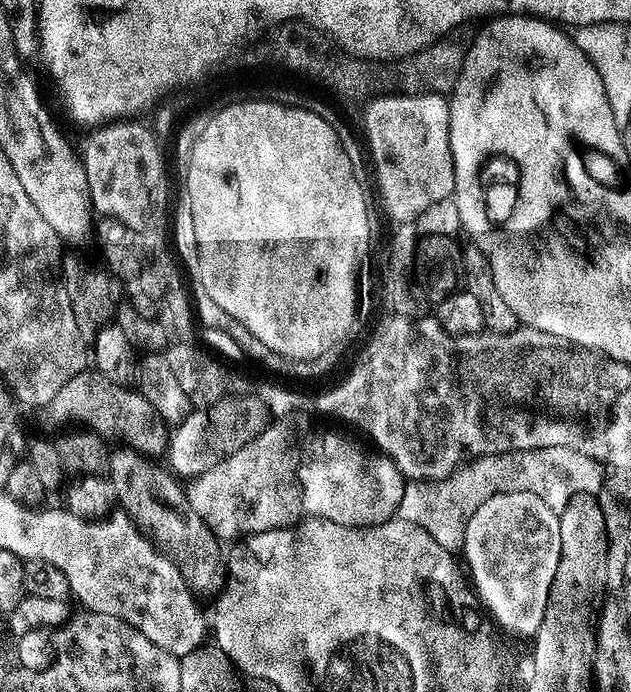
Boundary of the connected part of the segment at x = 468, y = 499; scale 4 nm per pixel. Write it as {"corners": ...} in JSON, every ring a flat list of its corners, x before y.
{"corners":[[562,446,535,448,523,454,507,458,481,458,461,464,455,472,441,480,413,480,405,483,400,502,399,519,422,526,438,546,456,550,463,545,468,519,494,494,525,492,542,498,546,506,559,513,568,505,570,498,578,494,587,496,599,493,606,479,605,469,594,458,578,454]]}

